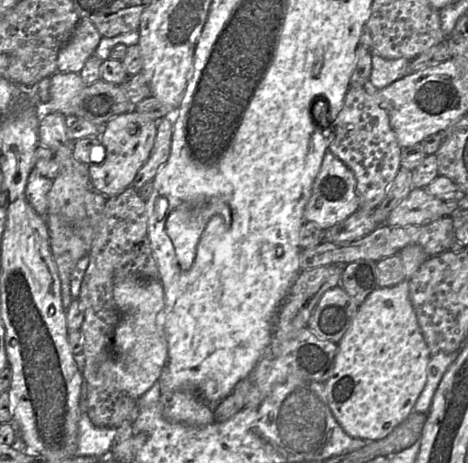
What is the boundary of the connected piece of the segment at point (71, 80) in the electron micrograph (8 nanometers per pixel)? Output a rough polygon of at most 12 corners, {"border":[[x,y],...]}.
{"border":[[79,73],[50,77],[48,111],[73,118],[76,97],[86,86]]}

